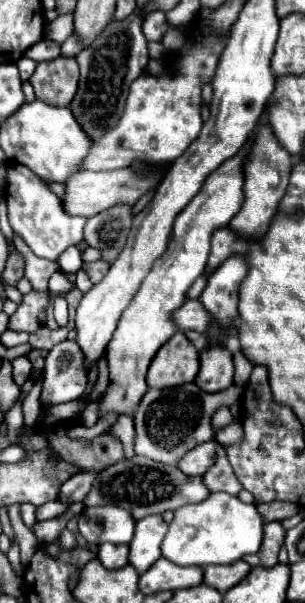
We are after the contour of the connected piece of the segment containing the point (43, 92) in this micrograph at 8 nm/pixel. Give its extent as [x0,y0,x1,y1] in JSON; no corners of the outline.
[30,56,78,106]

